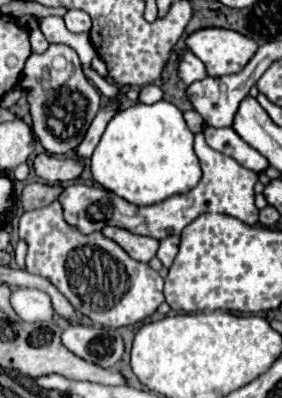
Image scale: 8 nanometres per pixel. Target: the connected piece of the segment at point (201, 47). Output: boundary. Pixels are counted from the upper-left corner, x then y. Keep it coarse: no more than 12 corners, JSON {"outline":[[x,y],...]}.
{"outline":[[200,28],[186,46],[208,76],[240,72],[258,50],[226,28]]}

